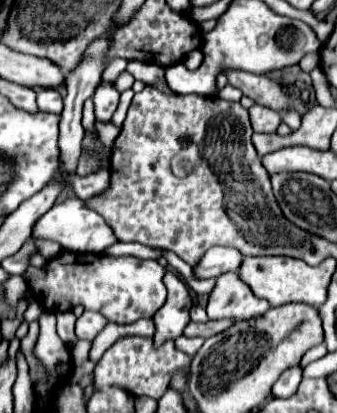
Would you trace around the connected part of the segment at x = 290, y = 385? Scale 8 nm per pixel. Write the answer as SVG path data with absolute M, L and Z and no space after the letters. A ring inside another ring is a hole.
M295 365L295 367L287 369L277 379L277 383L273 385L273 395L275 397L291 397L291 395L295 395L301 379L303 379L303 367L301 365Z

